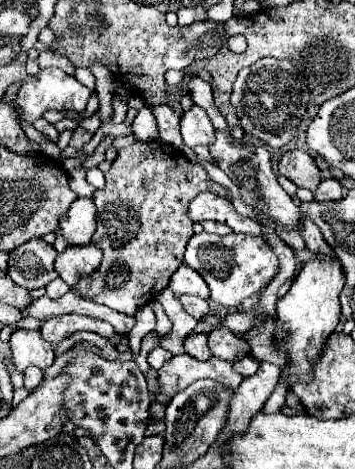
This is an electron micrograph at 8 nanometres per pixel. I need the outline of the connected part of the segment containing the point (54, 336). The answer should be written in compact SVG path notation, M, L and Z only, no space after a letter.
M64 314L64 316L52 316L46 318L40 326L40 334L46 342L50 342L52 346L56 346L58 342L62 342L64 338L68 338L70 334L78 332L78 330L90 330L96 332L104 338L112 338L116 332L114 328L110 328L110 324L90 318L90 316L80 316L80 314Z

